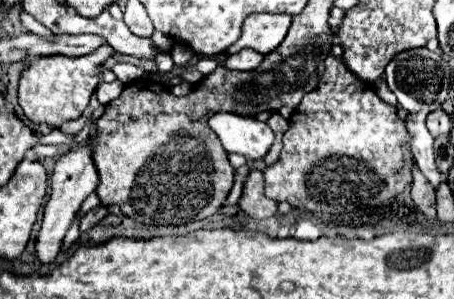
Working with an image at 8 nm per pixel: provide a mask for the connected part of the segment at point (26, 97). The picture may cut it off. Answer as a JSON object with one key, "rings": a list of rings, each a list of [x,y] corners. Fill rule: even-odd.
{"rings":[[[101,45],[95,53],[83,57],[51,55],[29,61],[29,67],[23,71],[19,81],[19,105],[27,119],[37,125],[49,125],[53,129],[59,129],[65,121],[79,119],[87,109],[93,91],[97,89],[97,65],[113,55],[113,47]]]}

